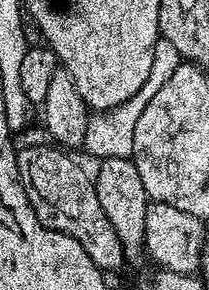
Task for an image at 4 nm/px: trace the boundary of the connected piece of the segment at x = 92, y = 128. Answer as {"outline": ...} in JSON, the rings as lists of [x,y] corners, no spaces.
{"outline":[[[160,37],[153,49],[153,65],[149,69],[149,78],[145,81],[145,85],[141,85],[141,89],[137,89],[137,93],[133,93],[133,97],[129,97],[129,101],[125,101],[108,111],[92,114],[88,118],[82,150],[88,151],[93,157],[92,160],[95,161],[109,157],[131,158],[133,132],[137,129],[137,121],[141,117],[141,113],[145,113],[145,105],[149,105],[149,101],[153,101],[153,96],[162,89],[165,81],[169,81],[169,77],[173,77],[180,62],[181,57],[177,53],[177,48],[171,42]]]}

